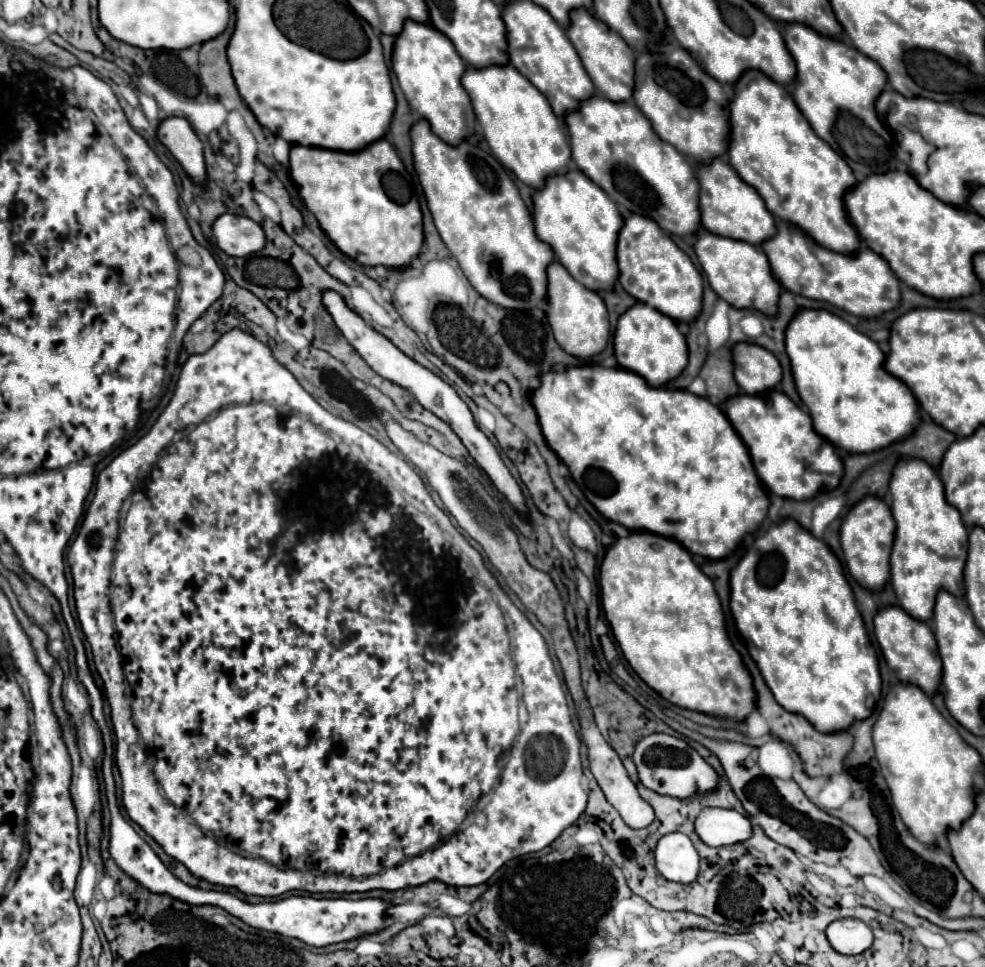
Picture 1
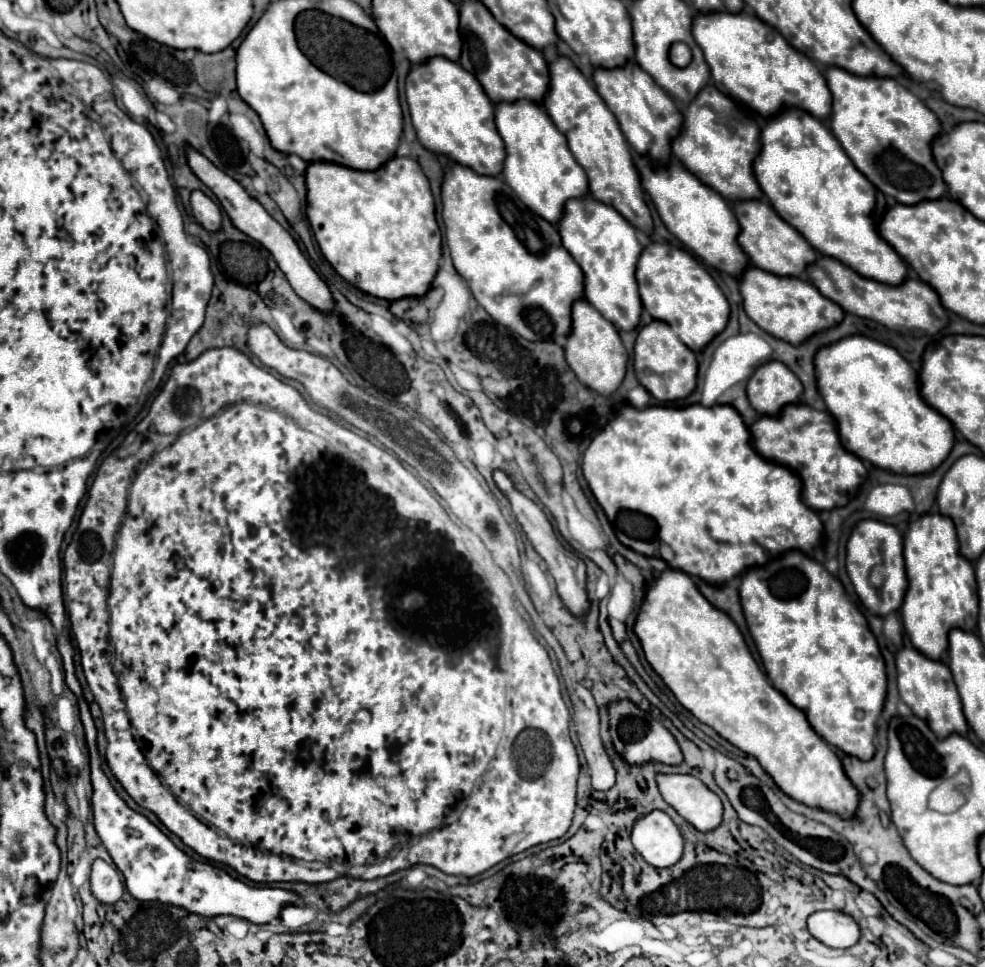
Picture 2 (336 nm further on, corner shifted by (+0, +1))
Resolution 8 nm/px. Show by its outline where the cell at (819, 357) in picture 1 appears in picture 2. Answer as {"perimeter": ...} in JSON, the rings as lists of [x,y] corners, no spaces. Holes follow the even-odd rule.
{"perimeter":[[[848,335],[820,347],[814,359],[818,391],[838,423],[842,445],[872,465],[916,475],[936,469],[954,445],[948,419],[934,411],[918,391],[918,375],[892,347],[864,335]]]}

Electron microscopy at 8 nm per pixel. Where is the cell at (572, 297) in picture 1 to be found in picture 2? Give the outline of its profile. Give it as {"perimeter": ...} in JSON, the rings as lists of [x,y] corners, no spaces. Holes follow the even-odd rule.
{"perimeter":[[[586,299],[572,303],[572,329],[566,337],[564,353],[576,377],[602,395],[614,393],[624,379],[628,353],[620,341],[618,329],[608,319],[604,319]]]}

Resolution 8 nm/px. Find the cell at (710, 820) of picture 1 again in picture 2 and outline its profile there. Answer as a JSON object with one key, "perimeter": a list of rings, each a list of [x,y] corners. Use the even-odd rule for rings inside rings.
{"perimeter":[[[658,775],[658,789],[690,825],[710,833],[722,823],[722,801],[694,775]]]}

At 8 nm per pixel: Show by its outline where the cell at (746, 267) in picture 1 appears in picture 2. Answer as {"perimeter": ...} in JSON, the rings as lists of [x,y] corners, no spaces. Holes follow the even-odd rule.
{"perimeter":[[[748,265],[738,277],[738,287],[744,299],[742,305],[746,315],[766,333],[784,339],[786,343],[802,343],[808,339],[808,335],[812,335],[812,331],[824,331],[824,327],[832,327],[844,317],[840,305],[824,299],[820,291],[816,291],[816,287],[802,277],[780,277],[760,267]]]}

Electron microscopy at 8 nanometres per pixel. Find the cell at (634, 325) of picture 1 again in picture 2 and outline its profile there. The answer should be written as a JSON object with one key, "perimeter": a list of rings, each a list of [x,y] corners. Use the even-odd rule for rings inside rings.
{"perimeter":[[[652,321],[638,331],[634,343],[634,373],[638,381],[654,395],[658,401],[674,401],[688,397],[696,387],[696,355],[688,349],[664,321]]]}

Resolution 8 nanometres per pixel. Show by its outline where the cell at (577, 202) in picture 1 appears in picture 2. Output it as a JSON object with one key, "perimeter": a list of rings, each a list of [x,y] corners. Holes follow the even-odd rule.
{"perimeter":[[[592,195],[580,199],[568,199],[564,213],[558,221],[562,245],[574,257],[584,273],[584,297],[592,303],[610,323],[622,331],[632,331],[642,313],[642,301],[636,285],[636,263],[642,245],[636,239],[636,229],[614,209]]]}

